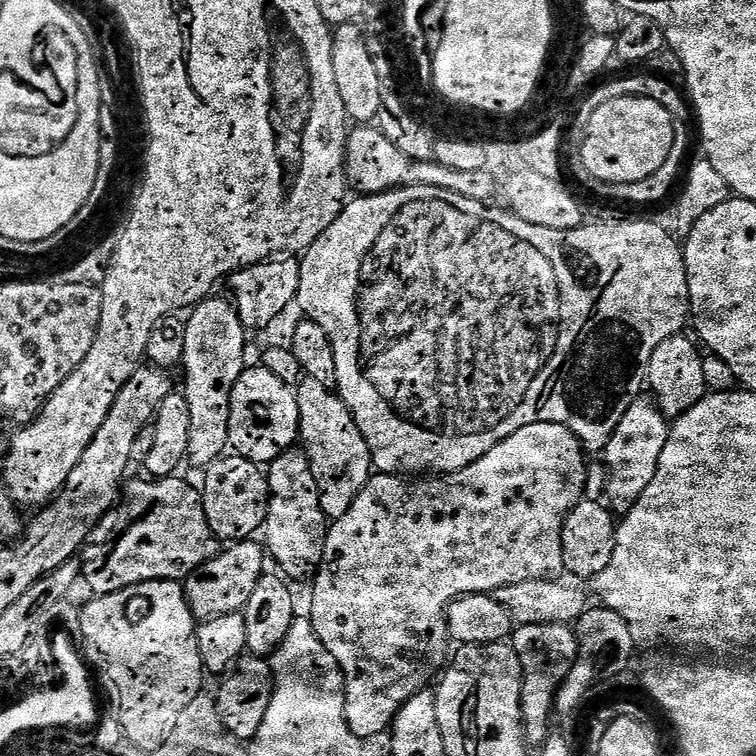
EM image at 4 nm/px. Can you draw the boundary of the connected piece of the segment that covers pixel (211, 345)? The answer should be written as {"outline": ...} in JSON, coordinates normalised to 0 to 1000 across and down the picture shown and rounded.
{"outline":[[[276,390],[265,398],[246,418],[246,463],[243,485],[243,513],[246,537],[251,537],[251,590],[247,612],[263,622],[272,622],[303,597],[304,526],[315,500],[321,495],[323,443],[325,435],[312,414],[306,396]]]}

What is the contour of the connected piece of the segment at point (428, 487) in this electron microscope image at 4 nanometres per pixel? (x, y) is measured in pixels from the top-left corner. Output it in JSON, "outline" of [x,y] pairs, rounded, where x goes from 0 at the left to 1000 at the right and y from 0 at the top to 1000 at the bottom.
{"outline":[[[712,558],[701,563],[690,563],[675,579],[659,585],[653,595],[648,595],[632,611],[616,616],[604,624],[571,627],[565,632],[541,632],[538,628],[509,630],[493,627],[488,630],[484,643],[468,659],[463,675],[452,680],[452,685],[438,689],[429,724],[429,741],[423,745],[423,755],[418,758],[413,772],[413,810],[410,819],[426,854],[437,860],[442,876],[447,876],[450,890],[455,894],[455,943],[463,966],[476,980],[515,967],[520,952],[532,939],[537,929],[562,909],[566,899],[566,882],[571,878],[571,866],[586,854],[593,840],[593,800],[608,788],[628,783],[660,784],[664,775],[696,767],[718,767],[741,765],[747,761],[743,730],[745,692],[759,675],[763,665],[774,660],[772,639],[778,635],[778,624],[772,620],[774,594],[766,579],[749,563]]]}

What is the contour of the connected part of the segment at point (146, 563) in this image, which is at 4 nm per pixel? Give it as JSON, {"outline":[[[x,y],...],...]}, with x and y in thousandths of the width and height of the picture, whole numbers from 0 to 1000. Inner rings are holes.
{"outline":[[[237,628],[189,634],[171,634],[167,640],[169,672],[185,684],[160,709],[157,705],[152,710],[153,746],[146,747],[143,757],[132,757],[131,750],[123,749],[114,765],[123,771],[128,788],[151,786],[200,767],[242,770],[292,729],[292,716],[278,701],[270,657],[261,642],[258,646],[247,640]]]}

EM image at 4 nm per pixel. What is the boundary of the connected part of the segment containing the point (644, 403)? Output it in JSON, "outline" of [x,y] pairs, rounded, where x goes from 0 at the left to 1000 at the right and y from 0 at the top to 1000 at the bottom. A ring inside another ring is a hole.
{"outline":[[[844,526],[823,548],[823,558],[812,569],[810,578],[796,594],[799,614],[804,618],[804,656],[811,679],[831,677],[844,659],[849,659],[854,643],[870,627],[870,606],[876,606],[876,595],[881,595],[885,552],[880,550],[861,528]]]}

